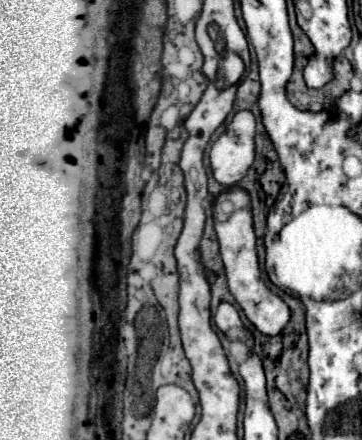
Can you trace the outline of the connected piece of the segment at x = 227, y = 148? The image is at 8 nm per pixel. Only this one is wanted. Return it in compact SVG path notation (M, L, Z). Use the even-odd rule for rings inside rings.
M239 111L227 131L211 147L213 177L225 185L237 185L255 161L255 117Z

